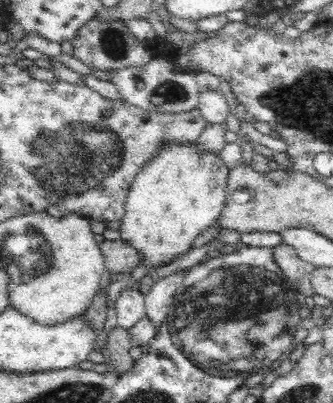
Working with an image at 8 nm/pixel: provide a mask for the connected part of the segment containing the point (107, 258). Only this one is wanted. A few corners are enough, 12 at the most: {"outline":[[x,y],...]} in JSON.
{"outline":[[121,239],[100,243],[105,270],[132,273],[144,260]]}

